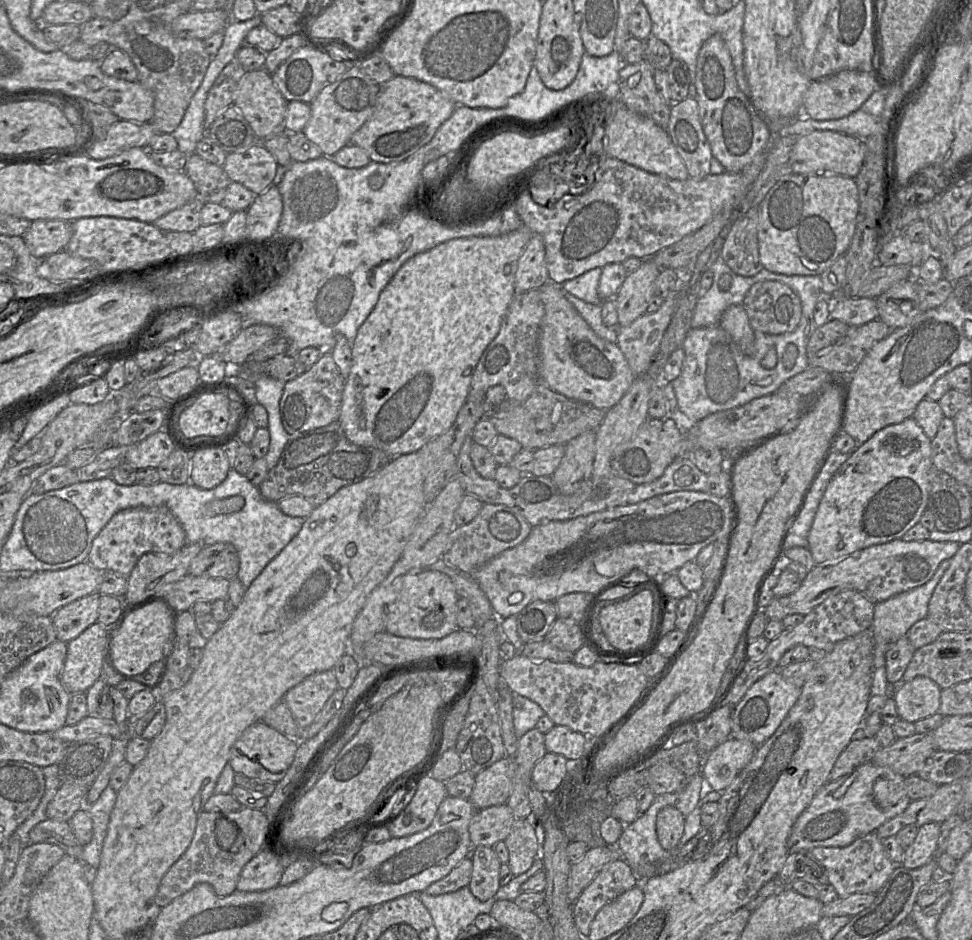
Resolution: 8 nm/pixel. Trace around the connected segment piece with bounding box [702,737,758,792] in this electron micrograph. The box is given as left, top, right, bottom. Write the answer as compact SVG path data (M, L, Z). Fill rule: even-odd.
M730 737L702 761L702 775L713 791L723 792L753 758L756 745Z

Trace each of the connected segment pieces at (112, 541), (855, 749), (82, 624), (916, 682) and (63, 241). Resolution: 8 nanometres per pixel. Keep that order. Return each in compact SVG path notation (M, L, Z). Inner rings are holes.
M166 507L129 508L117 512L94 538L87 562L101 571L112 571L128 577L142 555L174 553L185 545L185 532Z
M875 737L861 740L852 739L837 758L829 774L828 781L836 781L861 764L870 762L881 748Z
M99 592L77 599L52 615L57 640L68 643L98 622Z
M917 676L908 682L901 681L900 685L890 696L895 700L899 718L914 723L938 712L940 707L941 689L930 678Z
M36 220L22 238L37 259L66 249L73 235L72 223L65 220Z

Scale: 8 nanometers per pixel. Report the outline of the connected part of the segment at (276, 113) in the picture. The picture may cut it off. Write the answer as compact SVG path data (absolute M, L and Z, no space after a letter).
M265 68L248 71L236 90L234 105L249 123L257 140L284 133L288 101Z

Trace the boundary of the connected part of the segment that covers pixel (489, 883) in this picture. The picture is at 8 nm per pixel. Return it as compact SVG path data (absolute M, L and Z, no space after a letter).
M493 847L473 848L473 869L469 889L480 901L485 902L495 896L500 886L500 867L502 863Z

